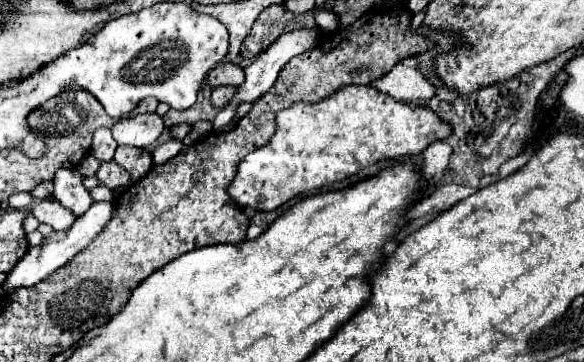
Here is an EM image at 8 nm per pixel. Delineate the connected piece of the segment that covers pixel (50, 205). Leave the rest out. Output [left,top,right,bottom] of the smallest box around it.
[30,197,76,231]

